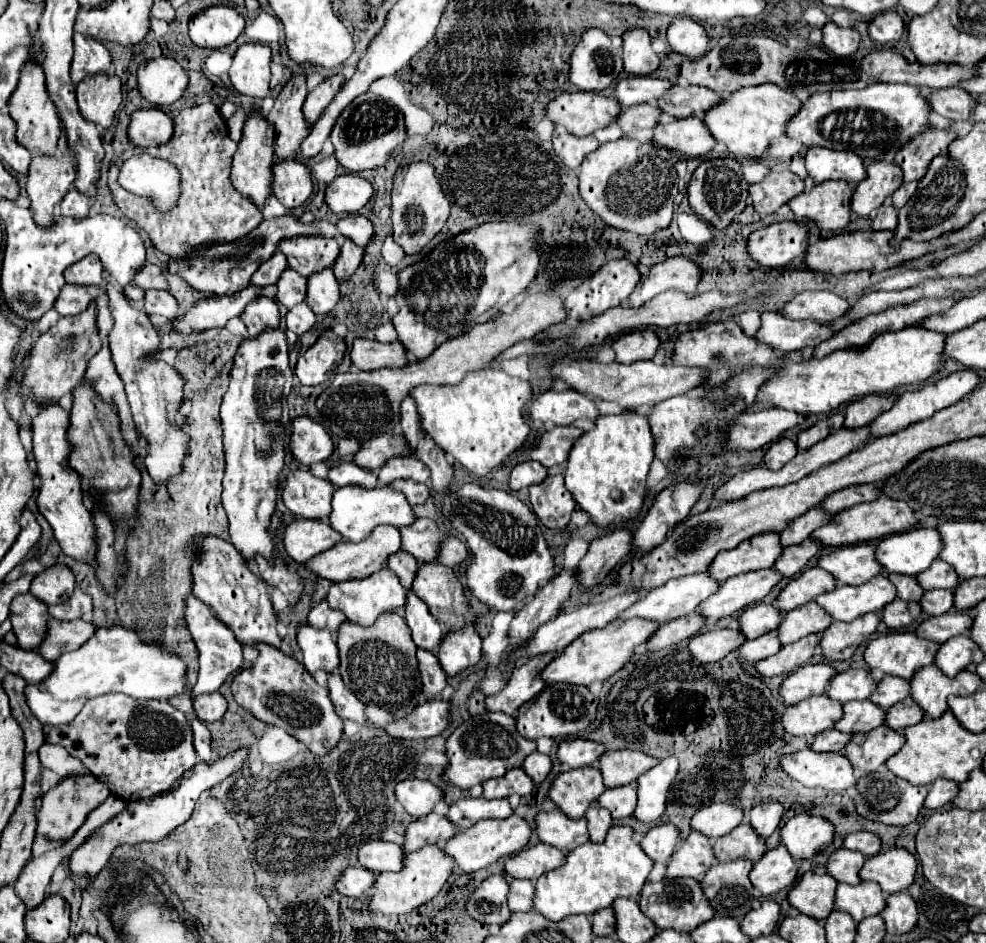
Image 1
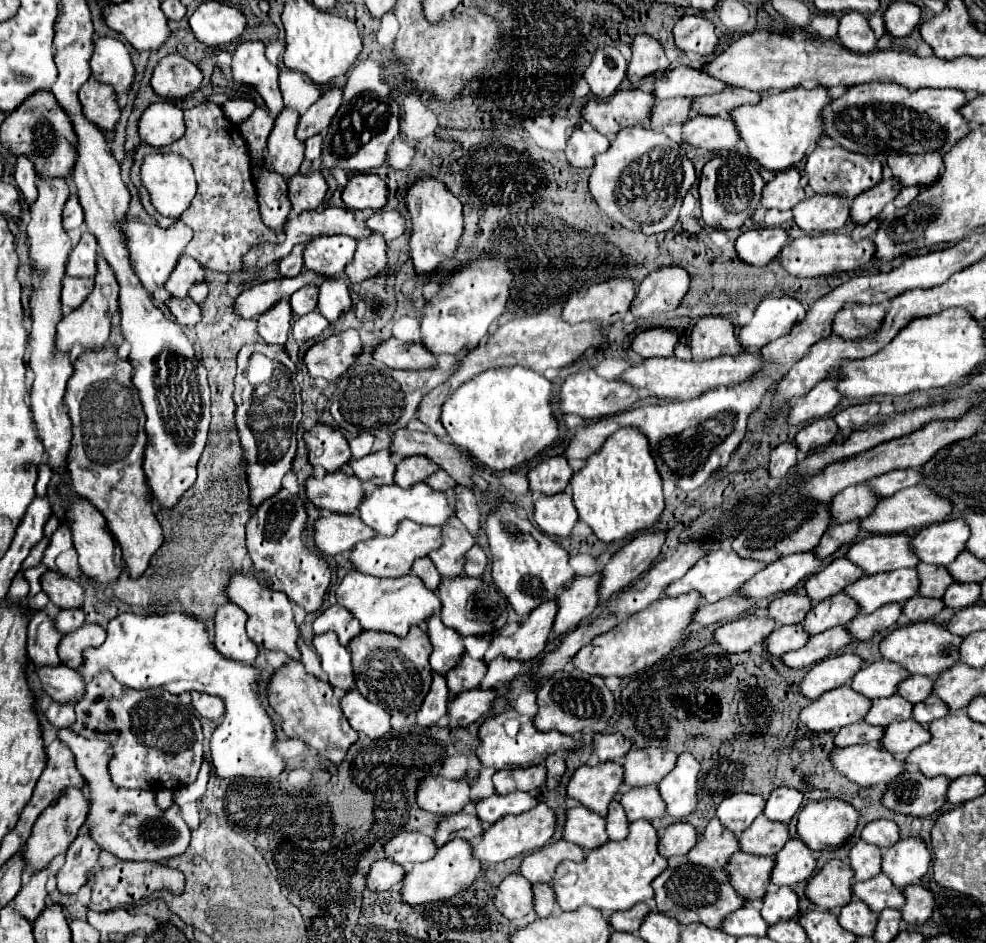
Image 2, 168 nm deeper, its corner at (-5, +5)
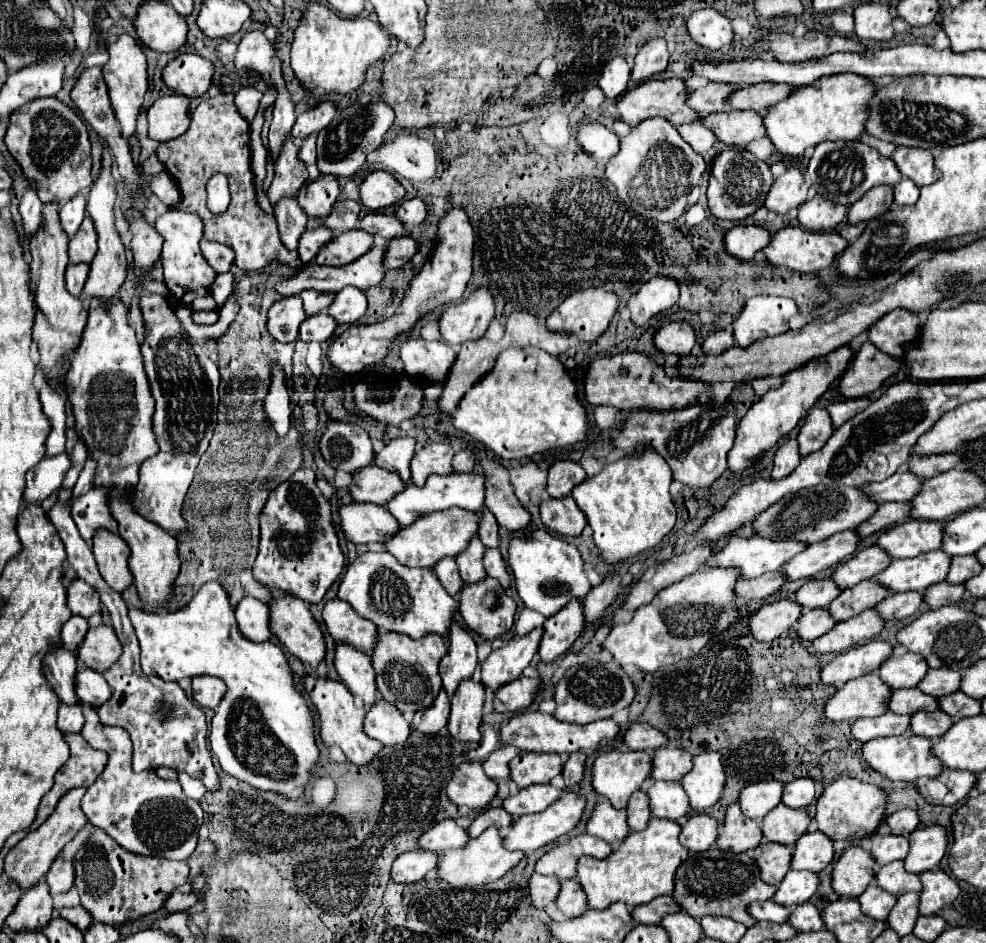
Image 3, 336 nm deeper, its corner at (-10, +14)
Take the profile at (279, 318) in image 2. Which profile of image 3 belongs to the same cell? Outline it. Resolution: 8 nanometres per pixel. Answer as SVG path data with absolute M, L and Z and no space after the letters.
M282 297L268 311L268 331L280 343L294 343L306 319L300 297Z

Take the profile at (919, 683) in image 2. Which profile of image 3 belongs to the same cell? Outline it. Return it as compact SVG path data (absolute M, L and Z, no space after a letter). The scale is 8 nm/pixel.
M930 669L928 671L928 677L924 677L924 681L920 681L920 689L928 695L934 695L934 697L944 697L948 693L956 693L960 689L960 681L962 681L962 675L954 669Z

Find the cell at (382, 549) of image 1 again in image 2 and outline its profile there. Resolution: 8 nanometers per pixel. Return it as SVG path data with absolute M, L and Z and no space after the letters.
M403 520L403 522L399 522L397 532L393 536L375 536L375 538L363 540L357 546L353 546L353 550L349 552L349 562L355 566L355 570L359 570L363 574L405 576L415 558L427 556L431 550L435 550L439 546L441 546L441 528Z

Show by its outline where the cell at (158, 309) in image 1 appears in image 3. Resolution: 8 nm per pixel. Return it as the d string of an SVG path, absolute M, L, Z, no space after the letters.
M198 311L192 315L196 325L212 325L218 321L218 313L216 311Z

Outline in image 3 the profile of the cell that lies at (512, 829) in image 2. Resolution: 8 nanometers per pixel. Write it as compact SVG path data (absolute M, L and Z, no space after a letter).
M568 791L568 793L564 793L564 797L560 797L560 801L556 801L556 805L550 805L548 809L544 809L540 813L532 813L532 815L524 815L524 817L514 819L512 829L504 837L504 845L508 845L508 849L512 849L512 851L518 849L524 853L530 853L530 851L536 851L544 845L550 845L558 837L570 833L580 823L584 807L586 807L586 797Z

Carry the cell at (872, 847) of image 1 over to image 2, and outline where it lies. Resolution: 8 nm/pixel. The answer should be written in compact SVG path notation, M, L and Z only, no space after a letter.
M875 820L861 830L861 840L879 848L889 848L899 840L899 830L891 820Z

